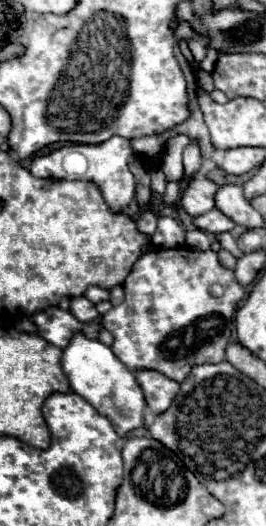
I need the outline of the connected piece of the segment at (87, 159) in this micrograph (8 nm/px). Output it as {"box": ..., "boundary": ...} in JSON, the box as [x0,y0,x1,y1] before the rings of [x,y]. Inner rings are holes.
{"box":[30,136,134,210],"boundary":[[[112,136],[102,144],[68,144],[60,146],[44,156],[38,156],[30,164],[30,172],[36,178],[64,178],[64,180],[92,180],[100,186],[106,204],[112,210],[124,210],[134,198],[134,176],[128,168],[130,140],[122,136]]]}

